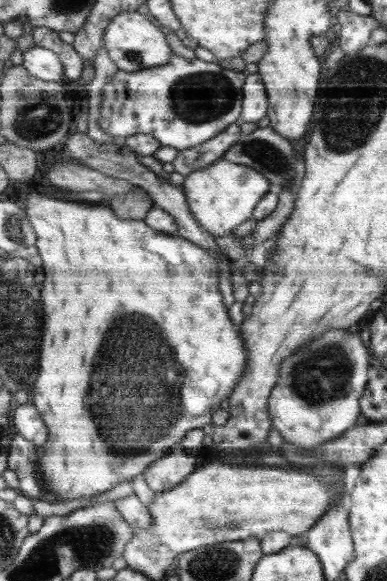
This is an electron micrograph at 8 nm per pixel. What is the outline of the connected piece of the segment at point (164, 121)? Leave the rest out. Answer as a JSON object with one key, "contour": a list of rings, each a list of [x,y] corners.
{"contour":[[[173,53],[164,65],[126,72],[118,69],[110,82],[102,87],[102,103],[98,126],[106,134],[123,140],[134,134],[150,134],[161,146],[174,146],[178,151],[214,138],[227,126],[239,121],[243,102],[246,72],[226,70],[220,64],[195,58],[184,58]]]}

